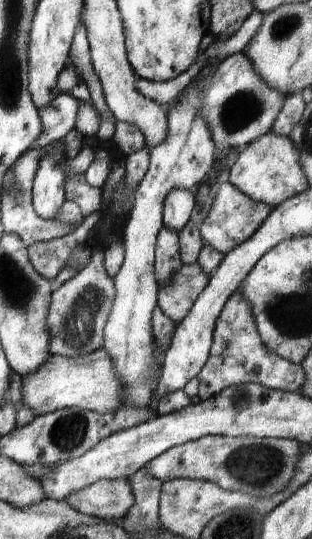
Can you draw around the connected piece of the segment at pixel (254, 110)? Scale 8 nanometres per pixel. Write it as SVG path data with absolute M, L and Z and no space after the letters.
M245 53L221 59L216 70L202 80L200 116L211 127L215 148L246 148L251 142L270 133L282 112L287 95L264 82Z

